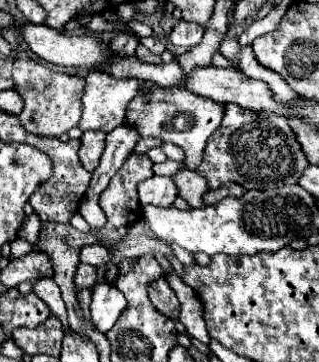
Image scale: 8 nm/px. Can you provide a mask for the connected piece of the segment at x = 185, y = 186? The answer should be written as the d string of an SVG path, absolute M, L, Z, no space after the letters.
M183 169L177 171L175 175L171 175L171 179L177 183L177 191L179 195L191 205L191 207L205 207L205 203L201 201L201 195L207 191L207 183L201 175Z

